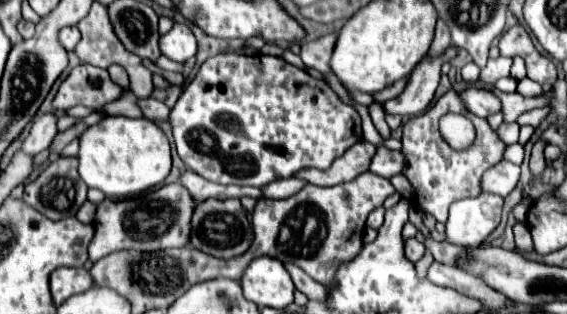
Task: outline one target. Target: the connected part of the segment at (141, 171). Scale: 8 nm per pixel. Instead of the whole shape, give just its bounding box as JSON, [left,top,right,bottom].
[79,116,171,198]

